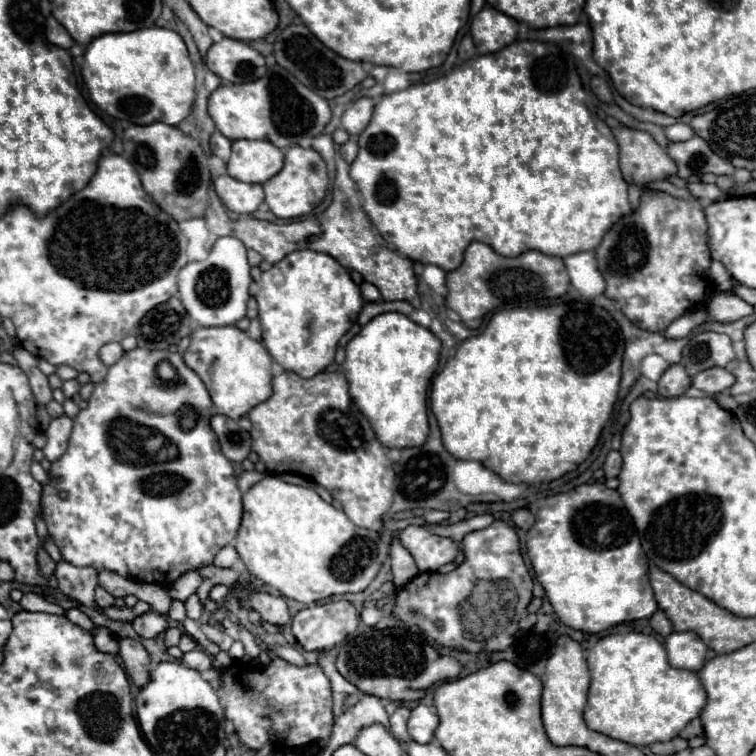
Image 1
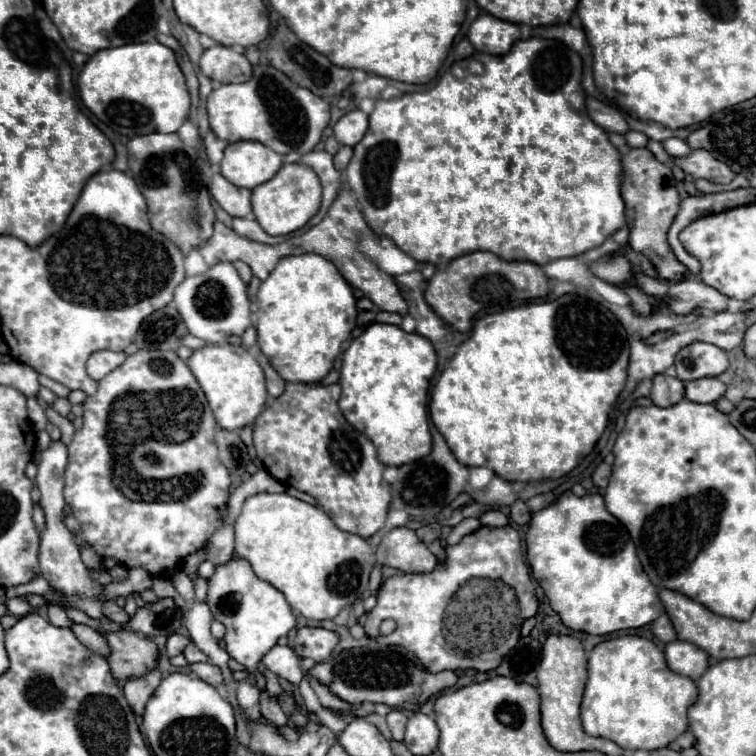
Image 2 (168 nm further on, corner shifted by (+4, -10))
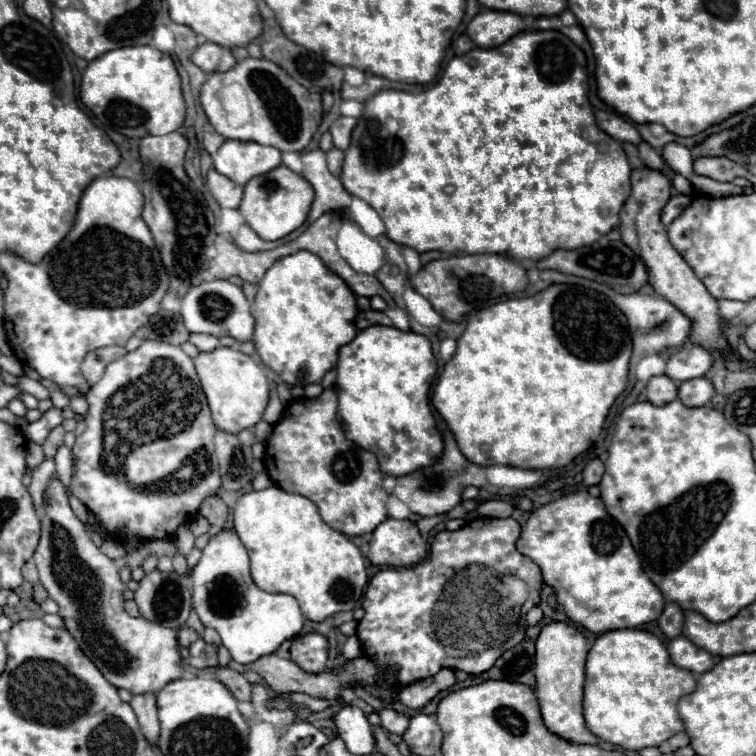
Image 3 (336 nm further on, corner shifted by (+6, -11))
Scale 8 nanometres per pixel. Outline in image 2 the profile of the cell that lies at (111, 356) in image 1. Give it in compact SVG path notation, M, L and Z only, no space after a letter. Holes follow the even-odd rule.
M96 351L88 363L86 363L86 371L92 379L100 381L104 375L108 375L110 371L114 371L118 365L122 365L126 359L126 355L120 351L120 353L114 353L114 351Z

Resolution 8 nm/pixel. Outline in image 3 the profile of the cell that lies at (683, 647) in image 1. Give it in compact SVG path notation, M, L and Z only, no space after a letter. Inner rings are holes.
M678 636L678 638L670 640L668 652L670 652L670 658L672 658L672 662L676 666L680 666L684 670L690 670L694 674L708 672L714 666L712 654L706 652L706 650L702 650L702 648L698 648L696 644L692 644L684 636Z

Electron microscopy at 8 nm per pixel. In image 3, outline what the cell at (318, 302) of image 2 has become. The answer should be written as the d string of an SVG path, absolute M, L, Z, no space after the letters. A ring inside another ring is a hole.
M302 250L274 262L260 280L252 304L252 316L256 320L256 330L252 340L256 344L262 362L268 368L272 368L282 382L302 388L308 384L320 384L324 374L330 368L334 368L340 346L348 344L356 336L356 326L354 326L356 312L358 306L354 292L344 284L344 280L340 280L340 276L336 276L332 270L328 270L316 254Z

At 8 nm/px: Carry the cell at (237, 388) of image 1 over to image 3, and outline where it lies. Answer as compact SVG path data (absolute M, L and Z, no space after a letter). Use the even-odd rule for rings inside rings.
M216 348L212 352L200 352L194 358L194 366L202 384L202 390L208 398L214 424L224 430L238 434L246 428L256 426L262 420L264 408L268 404L268 392L270 384L264 376L264 370L260 364L254 362L252 356L234 350L234 348Z

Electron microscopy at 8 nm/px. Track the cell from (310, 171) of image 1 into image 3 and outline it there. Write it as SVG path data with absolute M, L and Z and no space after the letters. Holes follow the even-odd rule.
M278 166L262 176L252 178L244 186L244 196L238 212L262 240L278 240L304 224L312 200L312 186L300 174L294 174L290 168Z

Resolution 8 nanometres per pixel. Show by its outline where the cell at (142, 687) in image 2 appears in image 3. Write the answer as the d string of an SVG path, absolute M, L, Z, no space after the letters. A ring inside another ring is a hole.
M142 694L142 696L134 696L130 702L140 730L146 736L146 740L150 744L156 744L158 736L160 736L160 720L156 714L156 696L154 694Z

